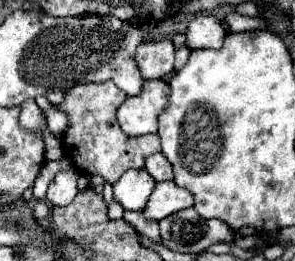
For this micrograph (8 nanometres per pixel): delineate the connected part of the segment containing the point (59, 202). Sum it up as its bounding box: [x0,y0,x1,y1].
[46,170,78,206]

